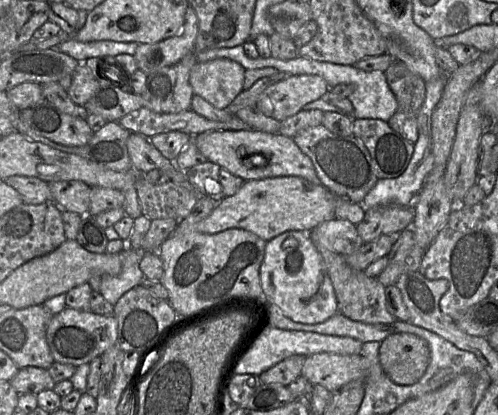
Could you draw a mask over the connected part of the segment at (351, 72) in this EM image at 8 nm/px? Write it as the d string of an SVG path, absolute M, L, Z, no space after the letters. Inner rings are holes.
M237 45L232 48L217 48L202 51L197 55L197 62L206 62L218 58L233 60L242 65L246 70L273 67L278 71L292 75L318 75L327 82L329 88L333 88L342 83L352 84L354 85L354 91L347 97L353 105L352 118L380 119L387 122L397 110L397 100L387 83L384 72L382 71L366 72L354 65L342 65L317 61L310 58L304 58L300 55L291 60L280 60L273 57L258 57L254 59L246 55L243 45Z

